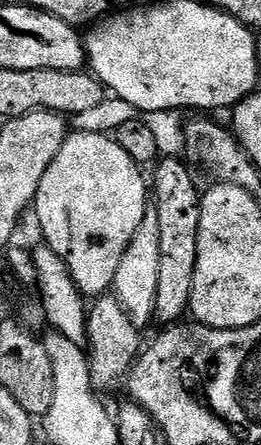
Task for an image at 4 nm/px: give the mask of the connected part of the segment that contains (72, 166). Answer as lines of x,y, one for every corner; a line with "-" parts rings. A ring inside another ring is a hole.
69,132
62,143
62,151
58,151
46,175
42,175
34,202
34,213
36,209
40,229
48,240
45,241
47,248
53,249
63,259
74,283
88,299
103,297
112,289
114,275
118,275
118,263
122,263
122,255
126,255
126,249
150,207
146,173
144,177
135,159
115,139
115,136
106,133

